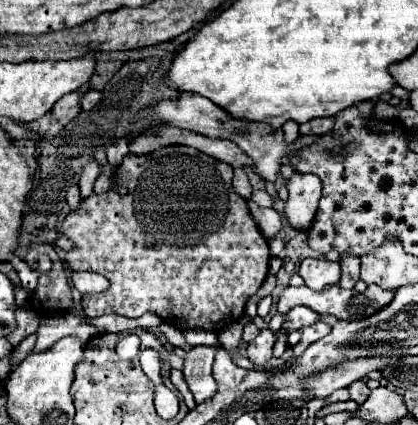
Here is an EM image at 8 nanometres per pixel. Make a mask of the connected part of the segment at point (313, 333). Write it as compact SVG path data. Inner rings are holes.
M321 321L315 323L315 325L311 325L311 327L303 327L303 329L301 329L301 341L293 347L293 357L301 355L311 343L323 339L329 331L331 331L331 327L325 325L325 323L321 323Z

